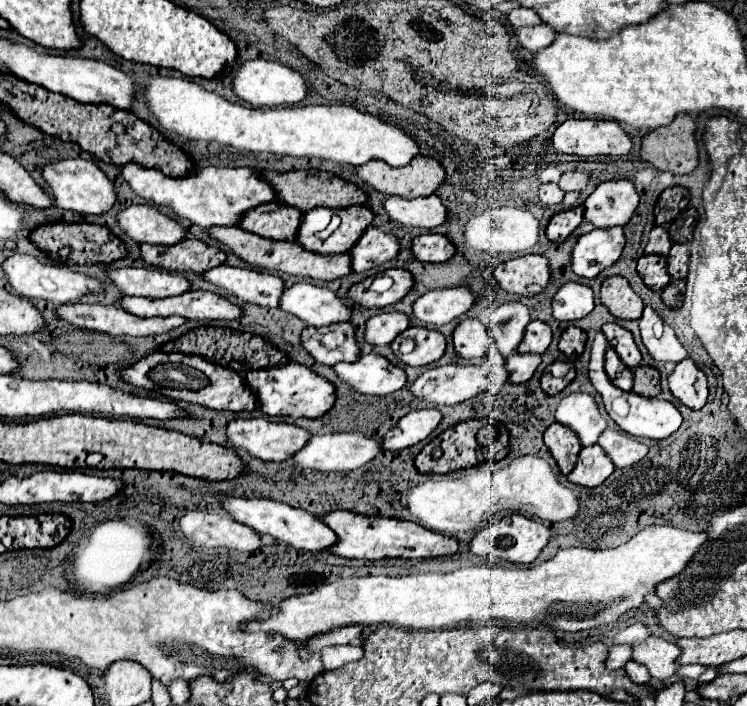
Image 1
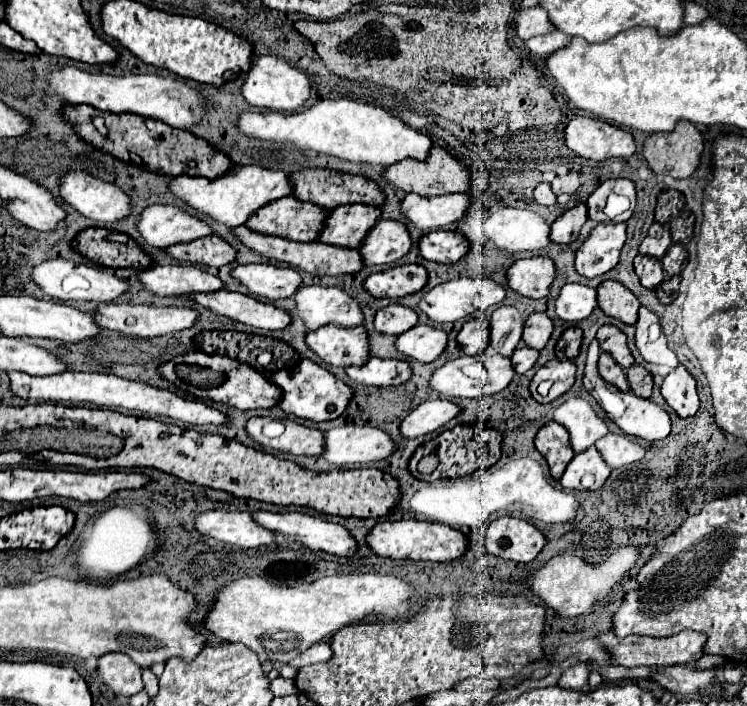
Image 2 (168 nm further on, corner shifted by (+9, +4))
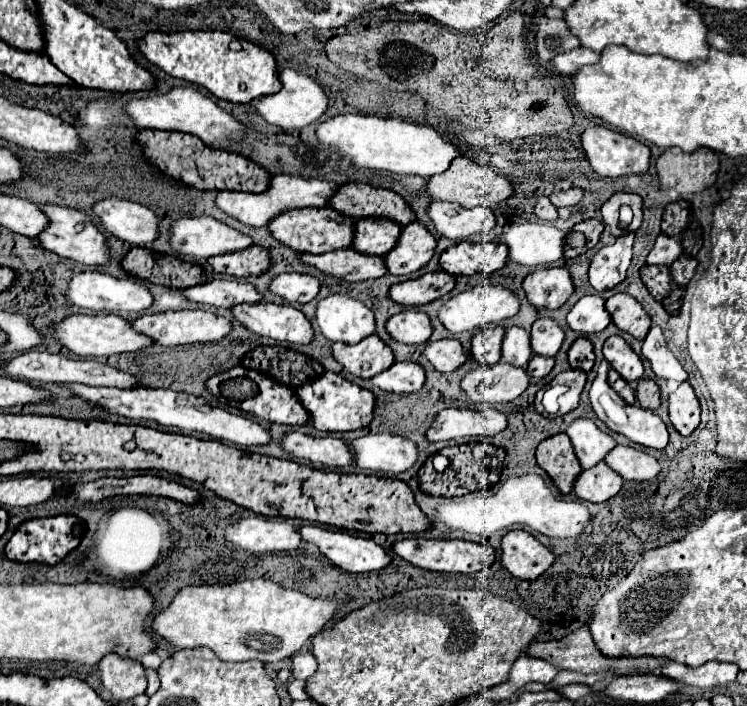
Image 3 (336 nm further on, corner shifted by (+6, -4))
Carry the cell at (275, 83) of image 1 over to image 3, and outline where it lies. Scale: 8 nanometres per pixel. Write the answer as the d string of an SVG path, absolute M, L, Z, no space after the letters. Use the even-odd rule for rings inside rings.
M284 69L280 71L280 81L282 81L282 89L278 93L256 99L256 109L268 123L282 129L304 129L310 123L318 121L328 111L328 97L324 89L318 83L314 83L310 77L294 69Z

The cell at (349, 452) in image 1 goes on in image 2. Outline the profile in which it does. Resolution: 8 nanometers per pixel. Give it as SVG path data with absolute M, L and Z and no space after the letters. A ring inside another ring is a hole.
M335 427L325 431L325 447L319 455L331 465L353 467L385 459L393 451L391 437L375 427Z

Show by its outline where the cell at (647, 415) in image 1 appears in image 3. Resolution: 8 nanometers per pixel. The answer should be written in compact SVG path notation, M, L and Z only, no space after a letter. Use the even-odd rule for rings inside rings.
M602 361L600 367L598 367L598 375L590 387L590 403L592 403L592 409L594 413L598 415L600 421L606 423L608 429L616 431L616 433L622 433L624 437L628 437L630 441L642 445L642 447L650 447L650 449L664 449L668 445L668 429L666 429L666 423L650 409L642 409L640 405L628 405L624 403L624 399L608 385L606 377L608 377L608 371L610 371L610 365L608 361Z

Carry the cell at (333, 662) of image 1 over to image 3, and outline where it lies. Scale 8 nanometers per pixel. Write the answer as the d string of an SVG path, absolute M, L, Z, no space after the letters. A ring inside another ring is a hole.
M310 651L298 653L292 657L292 675L296 679L308 679L310 675L316 673L316 667L318 667L316 657Z

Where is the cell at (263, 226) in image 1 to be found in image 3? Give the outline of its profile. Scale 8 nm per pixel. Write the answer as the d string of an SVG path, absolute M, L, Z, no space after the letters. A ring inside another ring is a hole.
M322 207L322 209L292 209L286 211L284 215L278 215L274 221L270 221L268 229L272 235L292 247L298 253L328 253L334 249L346 249L352 245L352 235L354 235L354 219L348 215L342 215L334 211L332 207Z

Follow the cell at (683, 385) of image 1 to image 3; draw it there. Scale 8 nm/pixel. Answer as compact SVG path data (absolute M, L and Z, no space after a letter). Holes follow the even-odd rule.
M682 383L672 395L670 395L670 421L674 429L688 437L692 431L700 425L700 403L690 387L690 383Z

